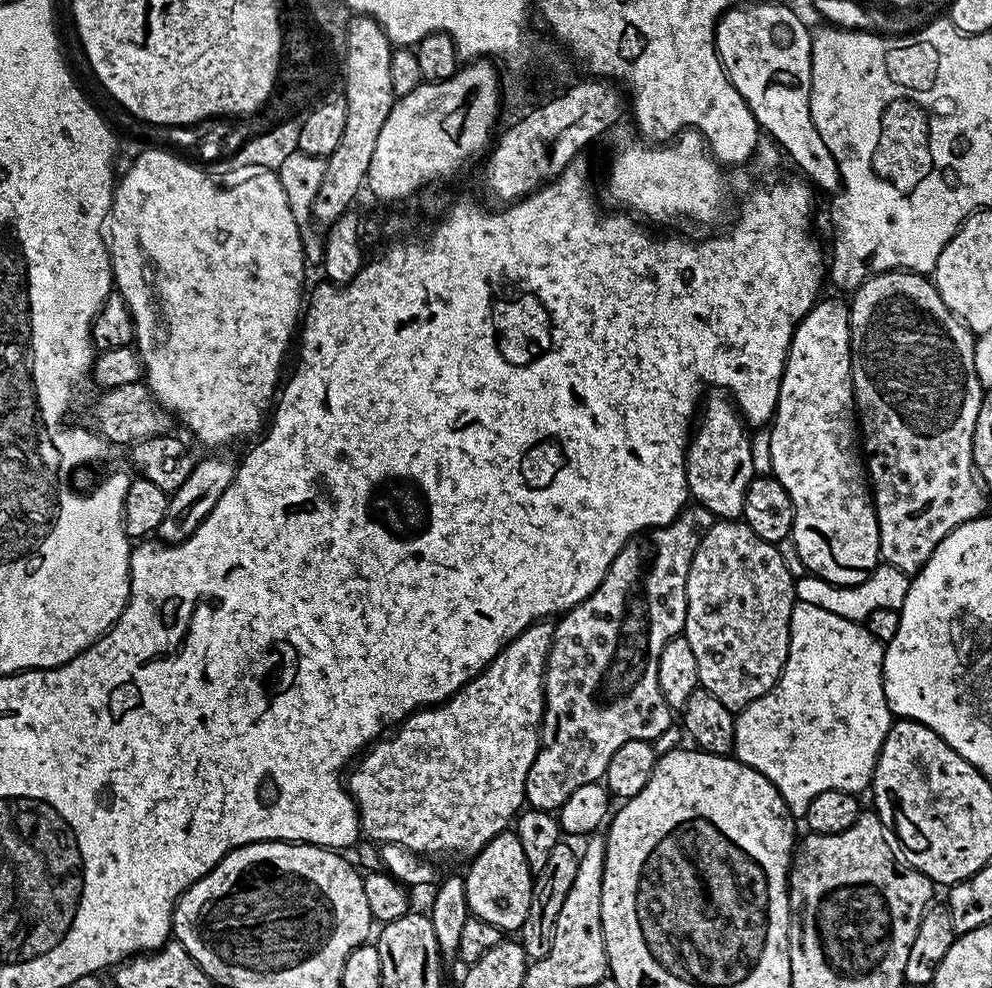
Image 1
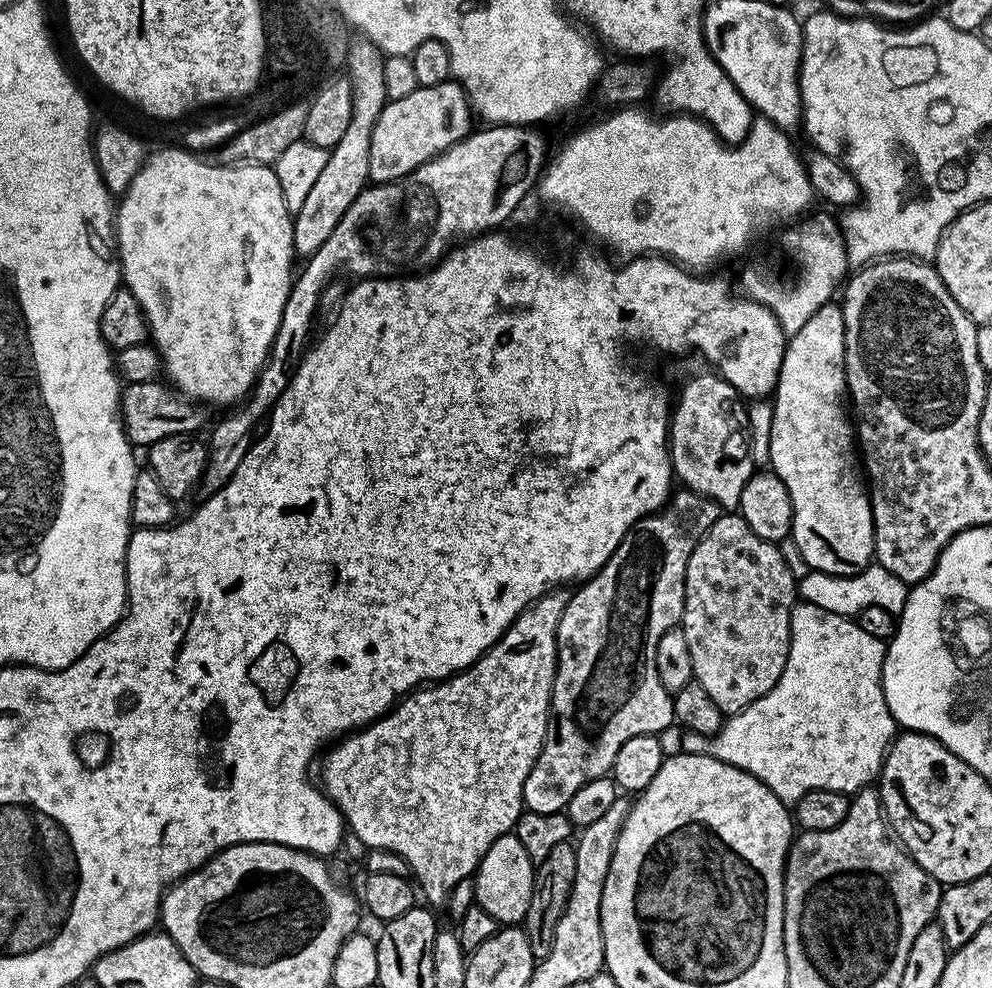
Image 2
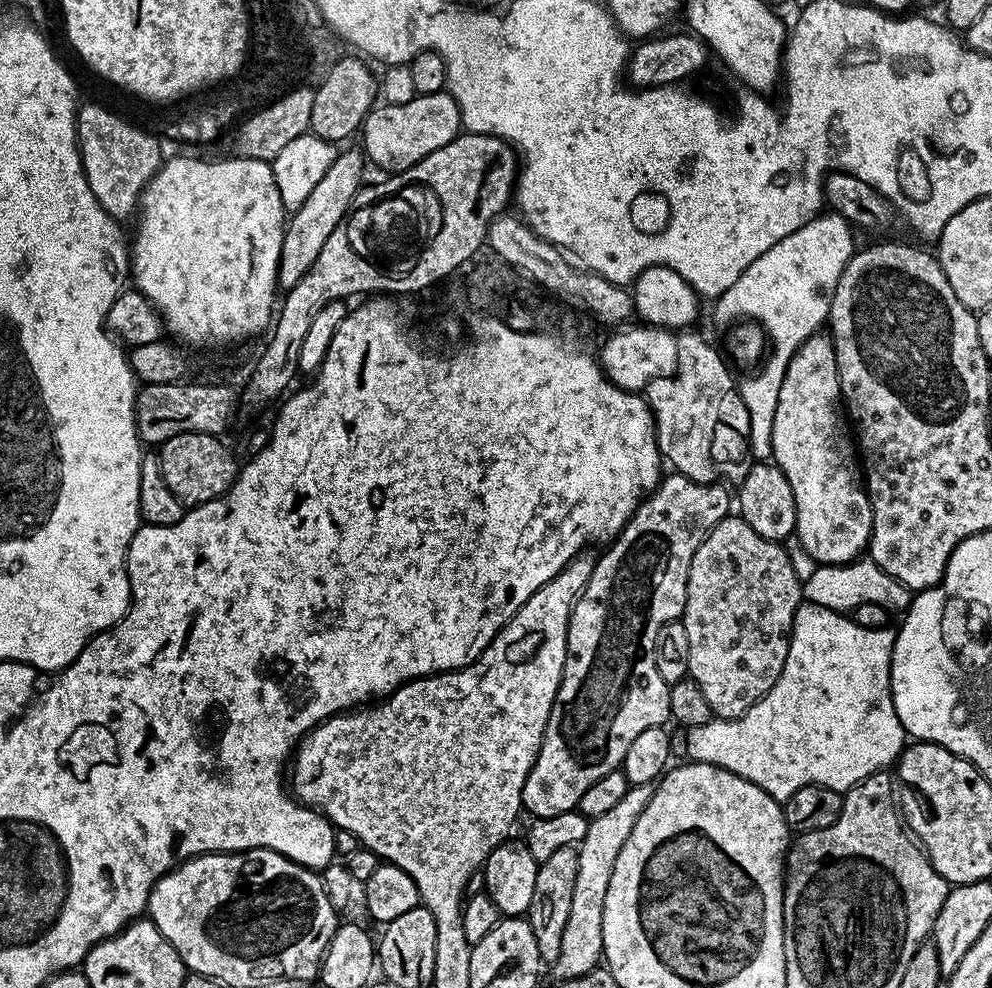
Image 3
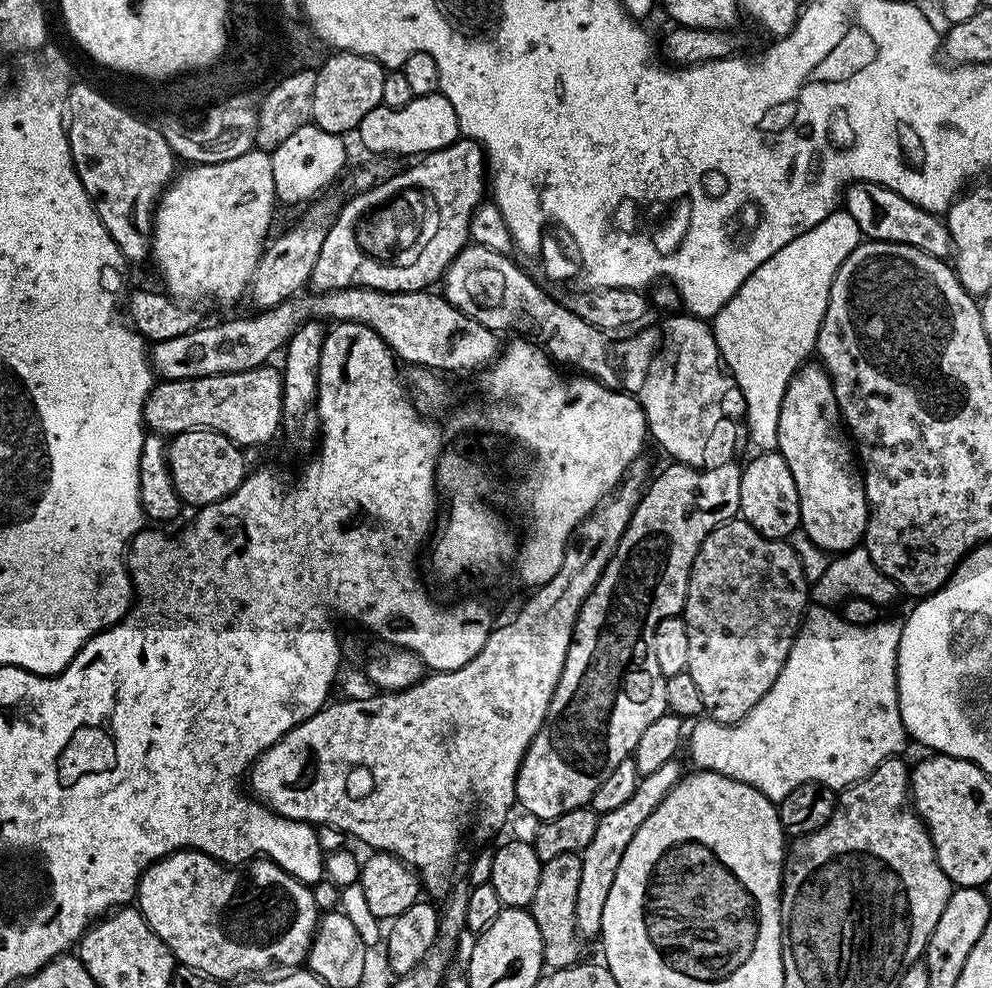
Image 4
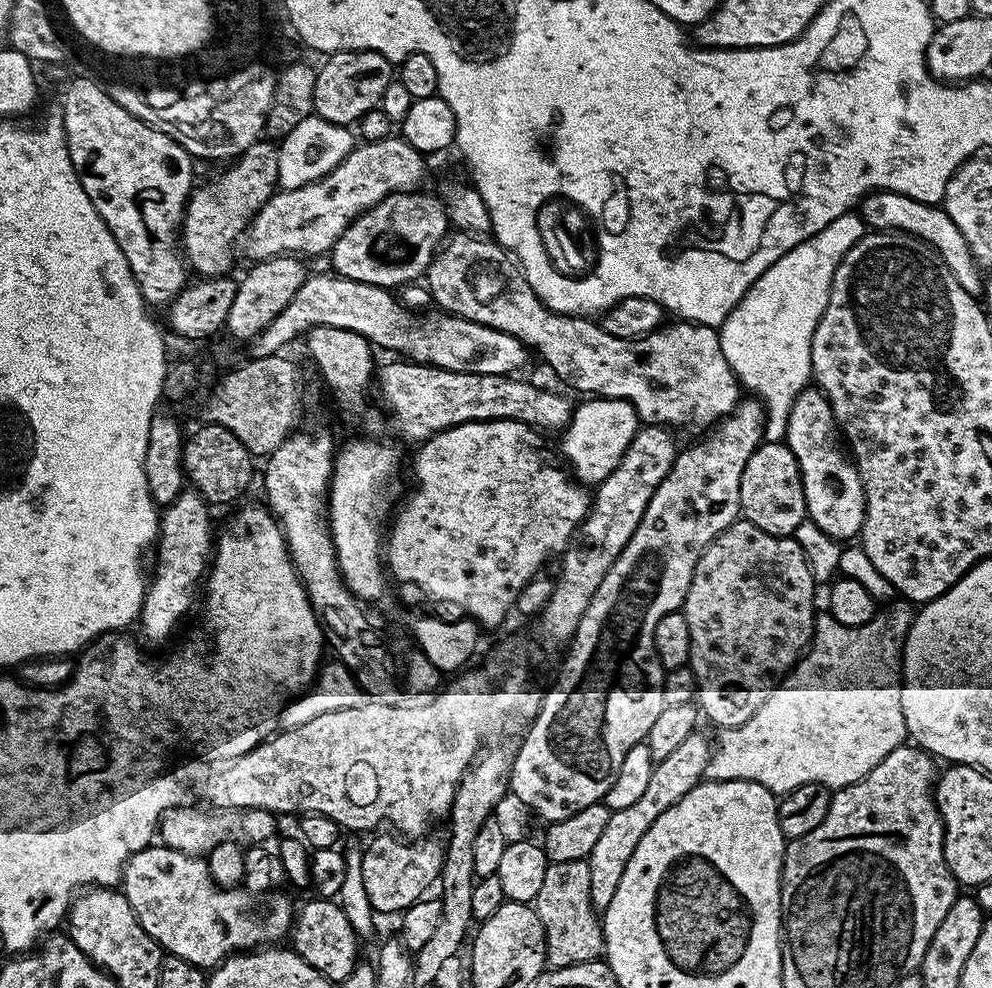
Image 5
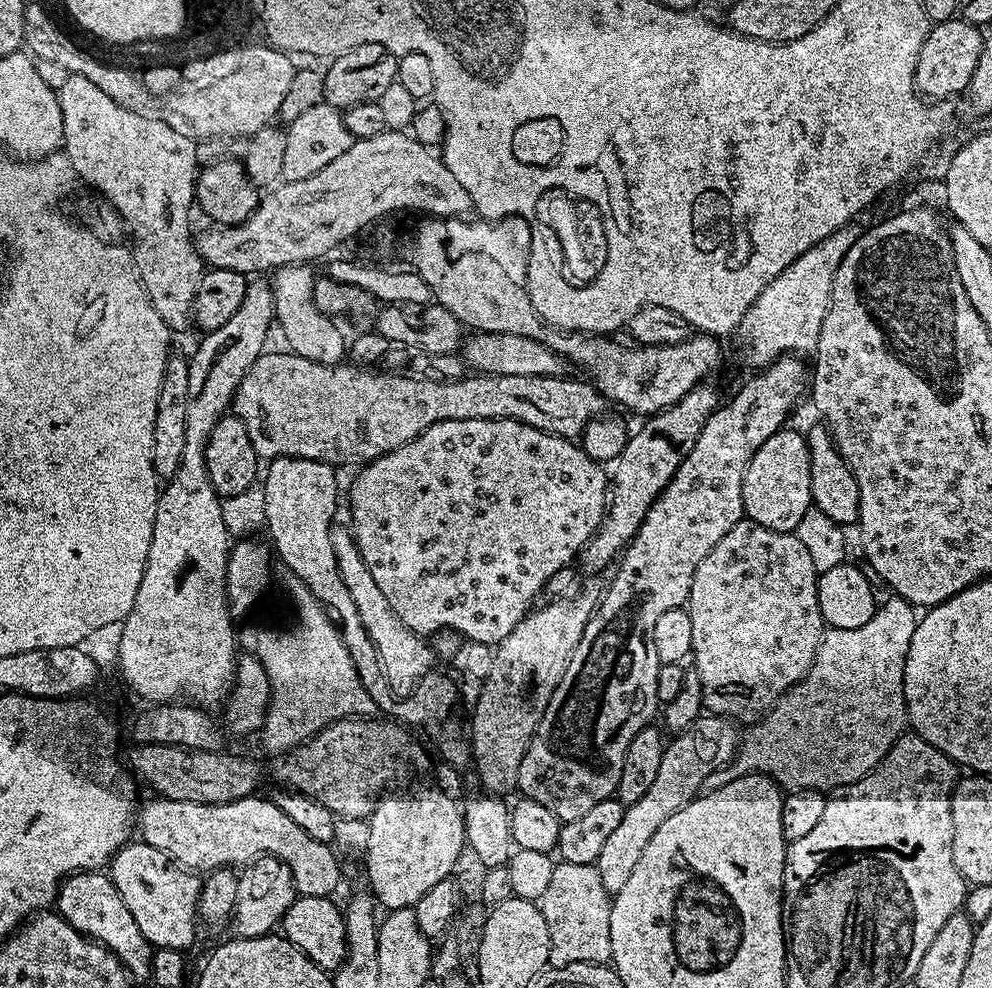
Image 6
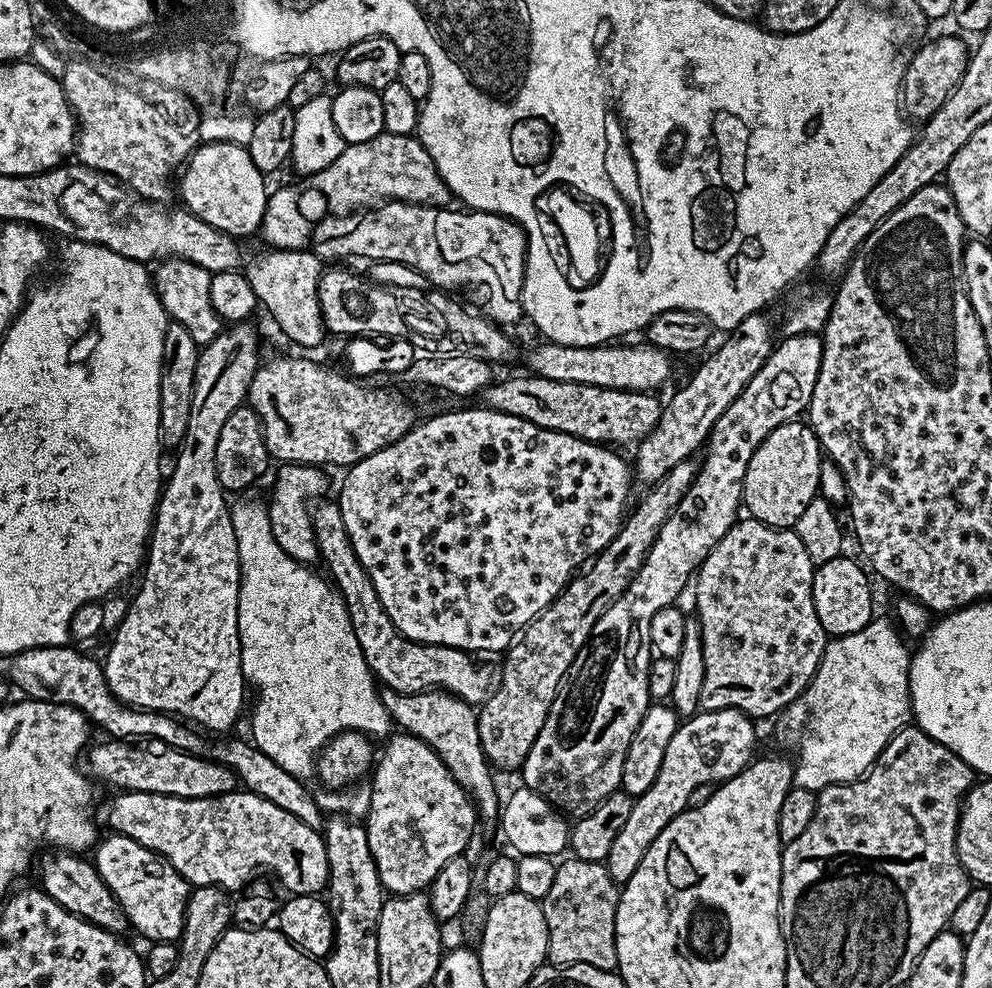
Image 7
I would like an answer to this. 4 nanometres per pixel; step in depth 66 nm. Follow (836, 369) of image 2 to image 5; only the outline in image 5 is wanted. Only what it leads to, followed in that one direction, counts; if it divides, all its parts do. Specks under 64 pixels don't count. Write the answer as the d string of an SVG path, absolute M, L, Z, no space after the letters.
M807 386L797 394L789 414L786 443L788 449L794 454L794 458L798 458L802 486L806 494L807 519L828 534L830 538L839 542L848 542L846 540L851 536L852 539L859 537L860 527L864 525L864 487L853 457L849 455L842 443L842 433L834 418L834 410L819 388Z

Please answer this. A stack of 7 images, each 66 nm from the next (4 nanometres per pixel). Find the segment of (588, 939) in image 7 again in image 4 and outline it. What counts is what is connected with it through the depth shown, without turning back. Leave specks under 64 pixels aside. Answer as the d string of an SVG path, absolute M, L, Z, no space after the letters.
M577 853L558 854L550 862L540 865L538 891L530 905L534 922L538 922L538 934L542 934L544 963L549 969L568 968L581 959L581 937L576 930L575 907L578 906L578 886L582 883L582 862Z

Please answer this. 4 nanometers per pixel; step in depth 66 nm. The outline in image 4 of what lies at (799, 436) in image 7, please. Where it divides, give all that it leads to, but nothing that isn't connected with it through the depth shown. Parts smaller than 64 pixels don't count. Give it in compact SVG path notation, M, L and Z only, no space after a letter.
M779 450L761 451L740 473L740 511L739 515L758 534L771 540L788 540L793 531L800 528L800 503L798 486L794 486L794 474L786 466Z

